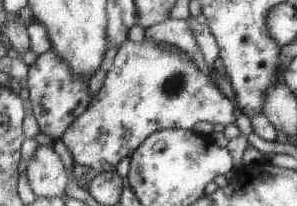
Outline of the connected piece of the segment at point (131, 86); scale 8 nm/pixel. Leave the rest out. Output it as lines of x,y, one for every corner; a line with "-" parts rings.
129,39
120,47
102,89
92,100
92,105
72,124
64,134
63,141
73,153
75,163
98,173
106,173
117,171
118,165
128,155
132,157
146,139
157,131
171,128
192,130
198,123
222,123
226,126
236,123
236,119
238,117
234,103
212,81
212,77
200,69
200,65
192,59
192,53
168,53
164,49
164,43
159,43
156,39
143,42

